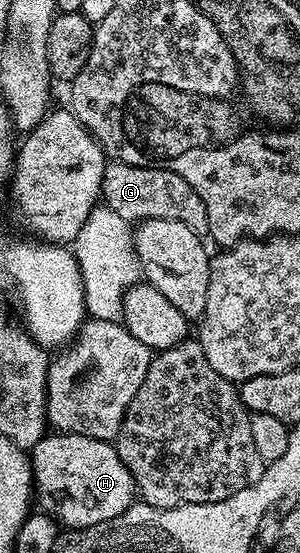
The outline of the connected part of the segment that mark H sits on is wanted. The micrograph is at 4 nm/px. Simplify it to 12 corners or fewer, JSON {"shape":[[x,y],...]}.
{"shape":[[41,435],[39,506],[68,530],[125,512],[136,483],[109,442]]}

